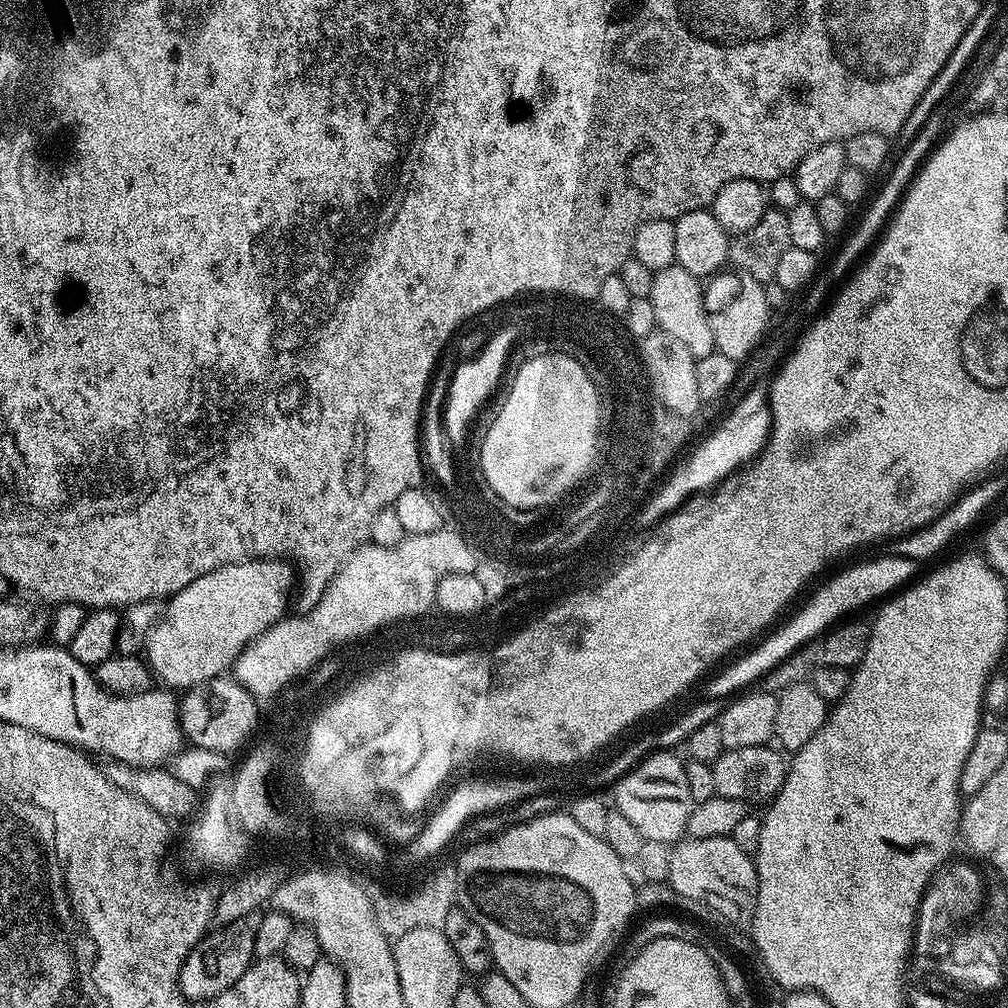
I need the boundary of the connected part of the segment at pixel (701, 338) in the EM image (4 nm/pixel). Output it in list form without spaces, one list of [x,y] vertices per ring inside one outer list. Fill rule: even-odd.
[[[674,263],[666,266],[666,270],[655,273],[654,286],[650,286],[648,295],[650,306],[654,306],[657,329],[680,339],[697,360],[716,351],[714,334],[710,330],[710,322],[704,309],[704,289],[701,277],[690,274],[690,270],[682,270],[680,264]]]

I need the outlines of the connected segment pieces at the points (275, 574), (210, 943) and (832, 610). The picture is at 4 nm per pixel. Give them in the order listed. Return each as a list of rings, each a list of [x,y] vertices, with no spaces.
[[[280,558],[242,560],[239,564],[227,564],[210,570],[210,574],[194,578],[190,586],[178,590],[178,594],[174,594],[163,605],[160,620],[148,636],[146,663],[152,669],[153,677],[168,690],[187,690],[207,680],[223,677],[227,673],[224,671],[227,668],[229,671],[235,665],[240,652],[250,641],[284,619],[289,611],[288,591],[291,588],[293,591],[293,565]]]
[[[251,914],[224,927],[217,927],[209,931],[204,939],[199,940],[196,949],[186,958],[180,971],[180,992],[189,1002],[203,1002],[222,994],[251,964],[254,963],[256,951],[254,950],[254,934],[258,930],[260,916]]]
[[[884,554],[882,558],[860,562],[832,577],[824,583],[808,600],[808,602],[778,631],[766,639],[756,650],[740,659],[736,664],[718,675],[710,688],[713,699],[723,699],[734,690],[758,679],[782,661],[801,645],[819,637],[844,615],[860,606],[878,598],[883,599],[894,591],[901,589],[915,577],[917,561]]]

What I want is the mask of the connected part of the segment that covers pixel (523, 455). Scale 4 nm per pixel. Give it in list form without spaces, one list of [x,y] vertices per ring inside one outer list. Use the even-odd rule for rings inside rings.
[[[562,353],[530,358],[512,377],[508,397],[501,402],[480,444],[478,471],[485,476],[491,489],[510,506],[547,509],[573,487],[572,492],[593,471],[600,440],[600,395],[584,367],[573,356]]]

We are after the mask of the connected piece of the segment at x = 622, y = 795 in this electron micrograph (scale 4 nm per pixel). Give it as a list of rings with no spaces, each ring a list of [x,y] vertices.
[[[656,750],[644,757],[632,771],[614,784],[615,807],[643,834],[645,841],[672,846],[687,833],[688,819],[694,807],[690,782],[686,782],[685,761],[671,751]]]

